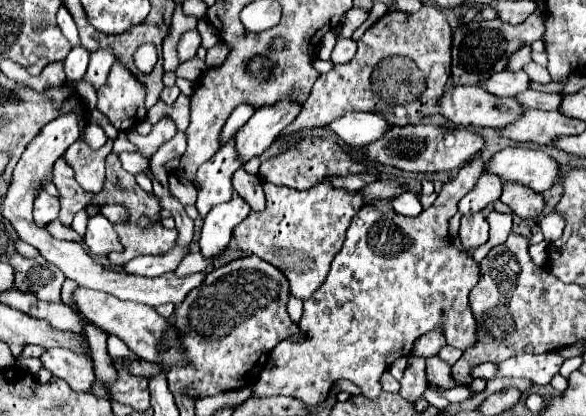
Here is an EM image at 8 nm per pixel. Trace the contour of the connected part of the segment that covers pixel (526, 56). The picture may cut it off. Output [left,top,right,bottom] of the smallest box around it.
[506,46,531,72]

